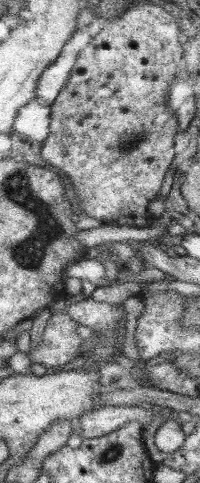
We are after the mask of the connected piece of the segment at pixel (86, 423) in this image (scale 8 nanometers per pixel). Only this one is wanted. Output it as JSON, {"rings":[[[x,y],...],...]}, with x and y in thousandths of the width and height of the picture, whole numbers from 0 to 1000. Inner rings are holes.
{"rings":[[[735,839],[525,841],[440,849],[395,861],[395,903],[405,909],[485,907],[575,892],[635,874],[695,874],[705,882],[755,876],[755,847]]]}

